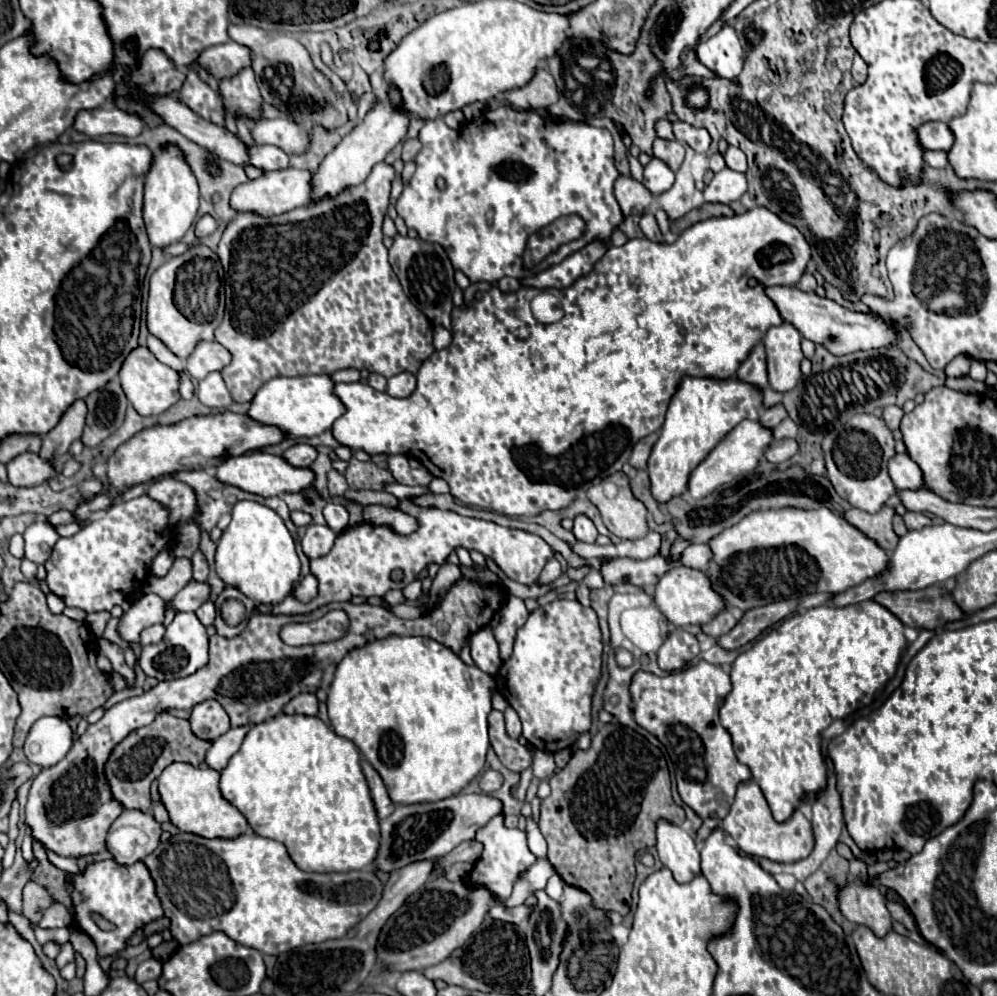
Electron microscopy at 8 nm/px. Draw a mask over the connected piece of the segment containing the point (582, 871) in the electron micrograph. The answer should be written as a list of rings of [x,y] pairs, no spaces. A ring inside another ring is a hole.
[[[607,723],[591,737],[589,749],[573,751],[569,763],[549,779],[549,785],[551,795],[541,801],[539,815],[539,829],[549,845],[549,863],[567,885],[587,891],[597,907],[627,915],[635,881],[635,853],[655,845],[657,819],[665,817],[675,825],[685,819],[683,807],[675,805],[671,797],[663,753],[637,731]]]

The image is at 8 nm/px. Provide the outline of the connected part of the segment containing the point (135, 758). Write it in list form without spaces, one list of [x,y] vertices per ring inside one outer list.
[[[159,713],[155,721],[147,727],[141,727],[129,733],[109,755],[105,763],[105,777],[111,787],[113,799],[117,799],[127,809],[151,811],[151,795],[149,785],[153,779],[161,775],[161,771],[173,761],[185,761],[199,767],[205,761],[205,751],[209,749],[211,741],[201,741],[191,733],[189,721],[177,719],[169,713]]]

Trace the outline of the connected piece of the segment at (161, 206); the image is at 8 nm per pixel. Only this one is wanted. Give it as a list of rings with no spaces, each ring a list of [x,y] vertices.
[[[169,145],[157,153],[149,173],[145,175],[145,199],[143,199],[143,221],[151,247],[167,247],[183,239],[187,229],[193,225],[199,209],[199,187],[191,169],[183,161],[177,147]]]

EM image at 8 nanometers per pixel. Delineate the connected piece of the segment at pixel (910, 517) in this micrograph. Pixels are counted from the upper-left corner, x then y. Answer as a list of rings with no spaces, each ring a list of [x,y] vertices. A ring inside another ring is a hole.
[[[907,511],[903,515],[903,521],[905,521],[905,525],[907,525],[909,531],[911,529],[923,529],[923,527],[931,525],[931,519],[925,513],[911,513],[911,511]]]

